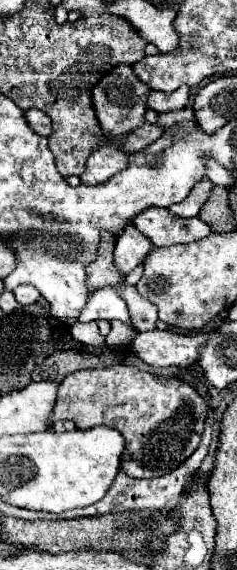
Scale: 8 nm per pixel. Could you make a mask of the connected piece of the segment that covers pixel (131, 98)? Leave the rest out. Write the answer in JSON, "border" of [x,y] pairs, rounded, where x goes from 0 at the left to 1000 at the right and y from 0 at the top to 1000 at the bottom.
{"border":[[[489,114],[405,146],[405,153],[388,156],[388,184],[430,223],[430,251],[388,265],[388,272],[363,282],[363,300],[338,307],[338,318],[354,325],[447,321],[473,307],[540,293],[549,268],[515,261],[515,244],[616,216],[608,195],[624,195],[624,167],[633,153],[616,153],[616,146],[599,146],[565,132],[557,114]]]}

